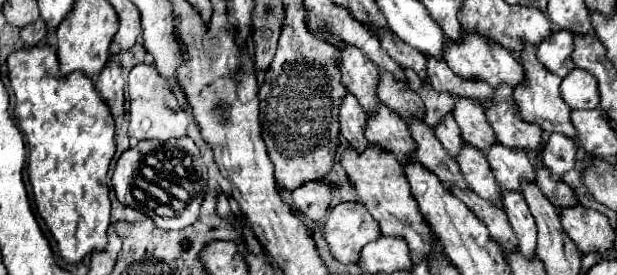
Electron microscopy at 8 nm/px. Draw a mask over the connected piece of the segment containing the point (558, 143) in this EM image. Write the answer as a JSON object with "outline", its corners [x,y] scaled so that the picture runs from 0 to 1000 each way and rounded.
{"outline":[[[893,487],[877,538],[877,596],[896,633],[909,640],[912,625],[932,604],[935,531],[916,487]]]}

